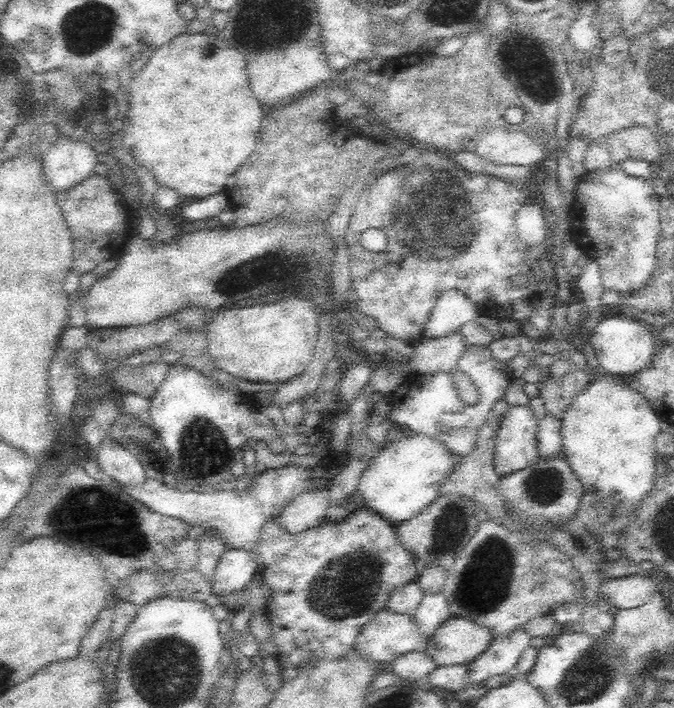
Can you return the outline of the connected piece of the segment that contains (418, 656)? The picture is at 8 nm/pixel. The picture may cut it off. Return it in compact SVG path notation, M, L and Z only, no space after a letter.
M407 653L398 656L390 662L390 671L404 681L416 682L421 678L427 678L436 667L437 663L426 653Z

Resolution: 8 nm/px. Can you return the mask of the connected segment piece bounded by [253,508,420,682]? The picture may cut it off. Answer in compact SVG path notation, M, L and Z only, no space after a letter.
M358 508L340 522L321 522L298 534L284 531L276 516L272 516L261 528L253 559L257 573L270 585L270 598L264 609L270 627L271 652L280 664L284 682L294 678L310 662L346 658L346 654L354 649L354 640L362 631L362 626L379 610L386 608L393 590L416 580L420 568L398 541L392 524L382 520L373 510Z

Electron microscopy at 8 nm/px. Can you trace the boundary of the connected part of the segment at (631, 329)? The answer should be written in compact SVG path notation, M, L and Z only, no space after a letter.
M604 318L593 330L589 342L600 364L608 374L634 374L649 364L655 350L654 335L638 320Z

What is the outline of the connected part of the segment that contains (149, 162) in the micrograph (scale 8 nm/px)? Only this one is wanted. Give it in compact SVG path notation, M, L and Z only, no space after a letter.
M215 33L174 37L155 49L141 70L130 73L123 81L130 110L120 120L122 150L131 154L153 188L170 188L186 198L212 196L226 188L230 174L254 152L264 112L250 90L244 56Z

